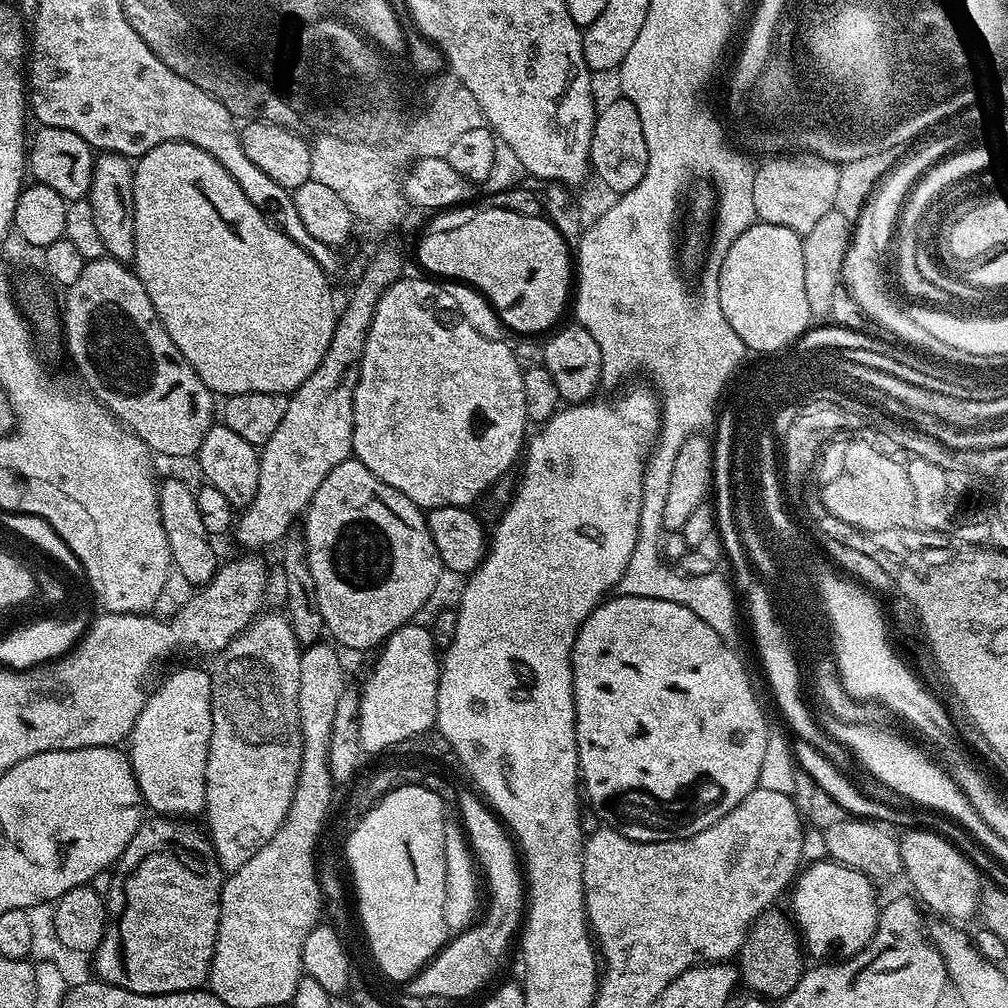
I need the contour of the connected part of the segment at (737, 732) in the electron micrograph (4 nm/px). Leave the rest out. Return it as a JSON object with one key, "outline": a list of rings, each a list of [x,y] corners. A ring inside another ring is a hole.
{"outline":[[[613,595],[605,599],[582,622],[572,647],[572,689],[576,703],[576,753],[580,763],[579,779],[582,781],[582,792],[605,825],[611,826],[624,835],[627,840],[638,842],[662,842],[663,840],[685,840],[706,826],[714,826],[746,794],[758,787],[759,770],[762,758],[765,757],[769,721],[764,721],[764,712],[756,701],[756,692],[752,689],[752,680],[744,669],[741,657],[698,614],[678,606],[678,602],[666,602],[662,598],[642,598],[641,596]],[[703,780],[709,780],[714,787],[708,796],[716,804],[703,804],[696,800],[696,787]]]}

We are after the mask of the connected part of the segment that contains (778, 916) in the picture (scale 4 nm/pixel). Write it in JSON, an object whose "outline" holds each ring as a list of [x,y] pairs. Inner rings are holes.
{"outline":[[[771,908],[763,912],[752,924],[750,931],[746,934],[743,946],[740,947],[738,957],[738,967],[743,987],[748,987],[749,993],[755,994],[763,999],[779,1002],[798,986],[798,982],[803,978],[806,971],[806,952],[802,947],[801,937],[791,920],[791,917],[779,908]]]}

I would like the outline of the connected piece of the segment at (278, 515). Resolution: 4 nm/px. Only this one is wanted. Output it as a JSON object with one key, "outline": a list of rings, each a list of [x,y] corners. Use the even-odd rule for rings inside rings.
{"outline":[[[380,248],[368,260],[364,273],[356,280],[352,293],[348,296],[344,308],[339,309],[338,319],[334,326],[334,338],[330,338],[330,346],[326,346],[326,354],[322,354],[322,362],[318,362],[318,370],[302,382],[296,391],[288,396],[286,414],[278,430],[274,430],[272,437],[259,449],[260,469],[258,470],[258,494],[248,507],[239,513],[234,524],[236,540],[244,550],[260,550],[271,544],[279,545],[288,535],[292,524],[301,519],[302,513],[314,498],[318,486],[326,479],[326,474],[334,470],[343,460],[353,455],[352,439],[354,438],[354,390],[360,373],[360,359],[362,350],[366,350],[366,334],[370,330],[370,322],[374,318],[374,310],[378,306],[378,298],[395,280],[401,279],[404,260],[392,248]]]}

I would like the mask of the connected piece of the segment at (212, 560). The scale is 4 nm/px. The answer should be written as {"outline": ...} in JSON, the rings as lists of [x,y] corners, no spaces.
{"outline":[[[168,480],[158,488],[160,501],[160,521],[166,530],[166,542],[170,546],[173,569],[191,586],[203,586],[211,582],[218,567],[216,552],[212,549],[213,537],[209,536],[206,526],[202,526],[200,501],[197,493],[184,480]]]}

